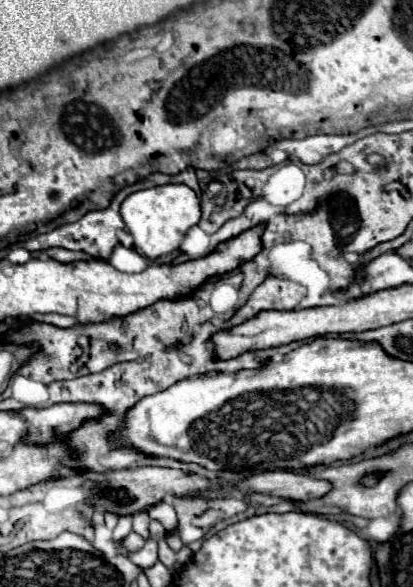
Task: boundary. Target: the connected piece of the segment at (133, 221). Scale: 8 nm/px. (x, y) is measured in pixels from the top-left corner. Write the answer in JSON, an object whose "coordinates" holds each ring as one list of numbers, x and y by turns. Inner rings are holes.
{"coordinates":[[168,183,130,193,120,205,120,215,126,223,128,233,134,239,134,247,146,257,156,259,178,249,184,233,200,221,202,211,200,211,200,199,190,187,180,183,178,185]]}

